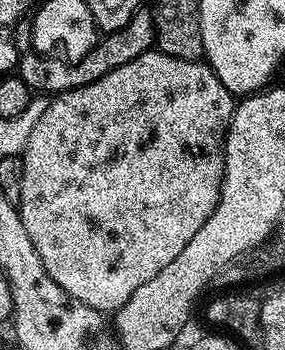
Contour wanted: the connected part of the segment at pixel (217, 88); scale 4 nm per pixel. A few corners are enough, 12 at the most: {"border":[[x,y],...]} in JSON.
{"border":[[158,49],[48,102],[17,206],[118,313],[209,221],[236,96]]}

